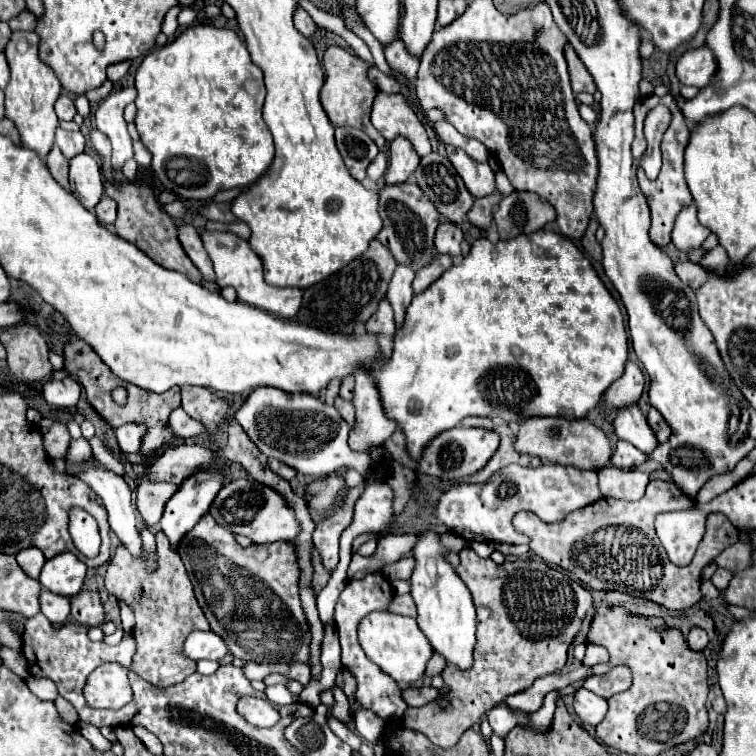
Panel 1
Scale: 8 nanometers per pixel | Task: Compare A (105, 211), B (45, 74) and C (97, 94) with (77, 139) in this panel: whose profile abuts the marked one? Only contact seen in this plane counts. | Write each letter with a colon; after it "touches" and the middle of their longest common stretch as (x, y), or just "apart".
A: apart
B: touches (54, 135)
C: apart

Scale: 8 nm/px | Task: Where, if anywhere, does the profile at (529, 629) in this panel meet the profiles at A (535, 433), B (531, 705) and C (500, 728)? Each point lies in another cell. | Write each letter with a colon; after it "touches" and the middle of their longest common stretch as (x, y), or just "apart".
A: apart
B: touches (531, 684)
C: touches (493, 707)

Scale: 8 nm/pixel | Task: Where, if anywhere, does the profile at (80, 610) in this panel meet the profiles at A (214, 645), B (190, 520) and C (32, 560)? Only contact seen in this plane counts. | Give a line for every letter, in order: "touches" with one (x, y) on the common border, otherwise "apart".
A: apart
B: apart
C: apart

